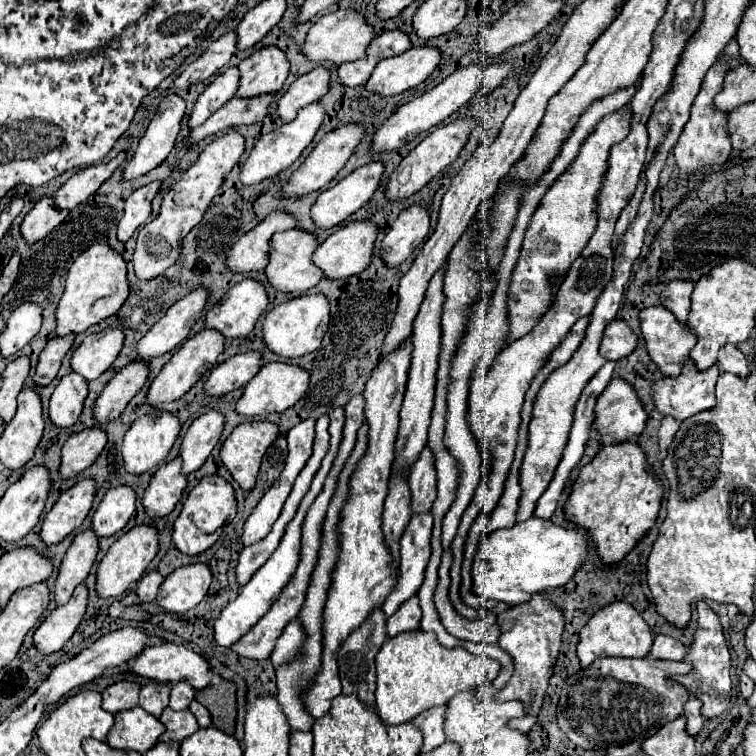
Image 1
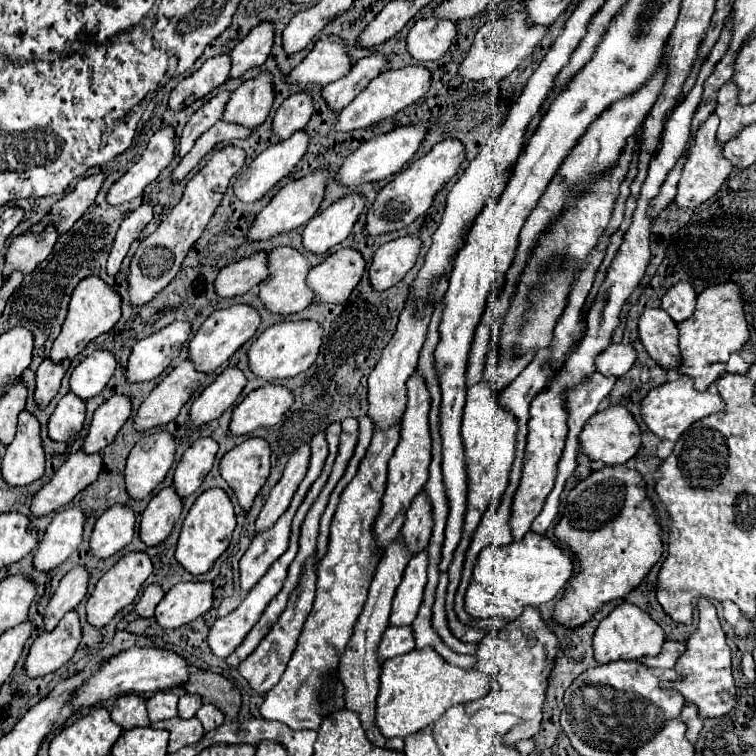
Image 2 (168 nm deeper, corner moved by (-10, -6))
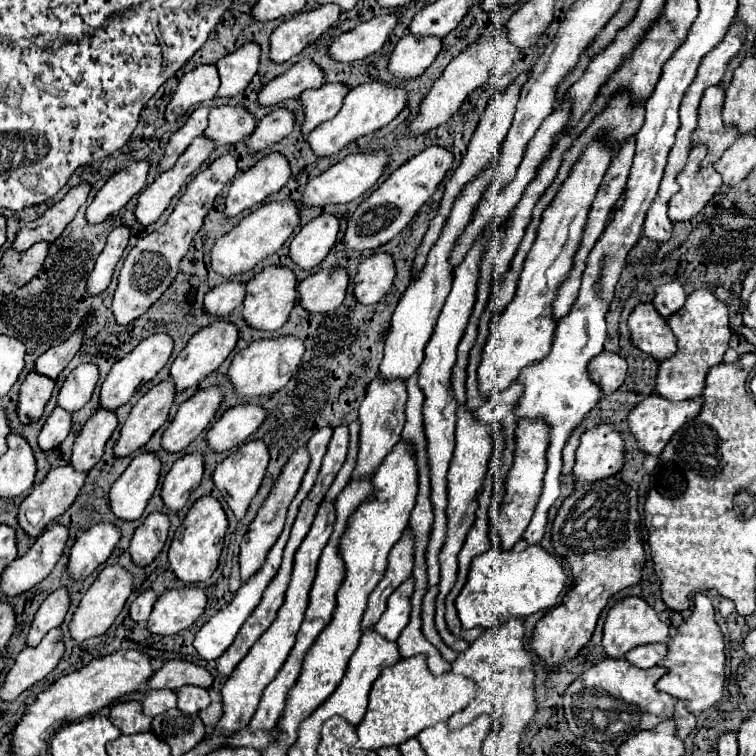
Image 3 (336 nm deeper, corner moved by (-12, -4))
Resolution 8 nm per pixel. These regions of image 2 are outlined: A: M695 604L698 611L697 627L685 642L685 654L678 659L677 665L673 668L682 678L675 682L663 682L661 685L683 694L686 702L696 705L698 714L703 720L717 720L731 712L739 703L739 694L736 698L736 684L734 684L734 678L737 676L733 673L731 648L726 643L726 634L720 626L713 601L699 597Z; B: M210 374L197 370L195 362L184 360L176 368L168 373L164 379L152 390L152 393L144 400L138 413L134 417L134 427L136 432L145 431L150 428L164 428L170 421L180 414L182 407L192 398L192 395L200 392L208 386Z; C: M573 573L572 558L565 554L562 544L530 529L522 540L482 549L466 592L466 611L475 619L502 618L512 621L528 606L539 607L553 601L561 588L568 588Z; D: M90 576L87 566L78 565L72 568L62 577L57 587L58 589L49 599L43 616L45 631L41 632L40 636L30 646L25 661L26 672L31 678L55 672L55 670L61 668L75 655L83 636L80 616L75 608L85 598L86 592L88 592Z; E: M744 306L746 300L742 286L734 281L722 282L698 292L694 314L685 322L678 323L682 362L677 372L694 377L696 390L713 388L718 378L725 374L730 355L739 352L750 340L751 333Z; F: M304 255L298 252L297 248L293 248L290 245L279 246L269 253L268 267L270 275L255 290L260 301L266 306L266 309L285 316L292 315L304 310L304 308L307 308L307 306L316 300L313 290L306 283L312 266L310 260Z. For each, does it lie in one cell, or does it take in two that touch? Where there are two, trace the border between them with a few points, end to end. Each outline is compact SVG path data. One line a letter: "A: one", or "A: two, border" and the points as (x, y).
A: one
B: one
C: one
D: two, border (74, 610), (71, 609), (51, 630), (45, 631)
E: one
F: one

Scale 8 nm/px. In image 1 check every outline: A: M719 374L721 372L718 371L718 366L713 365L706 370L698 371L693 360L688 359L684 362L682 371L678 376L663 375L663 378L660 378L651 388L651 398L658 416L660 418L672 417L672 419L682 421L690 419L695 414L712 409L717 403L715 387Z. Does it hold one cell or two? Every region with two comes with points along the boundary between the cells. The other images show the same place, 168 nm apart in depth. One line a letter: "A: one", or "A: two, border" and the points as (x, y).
A: one

